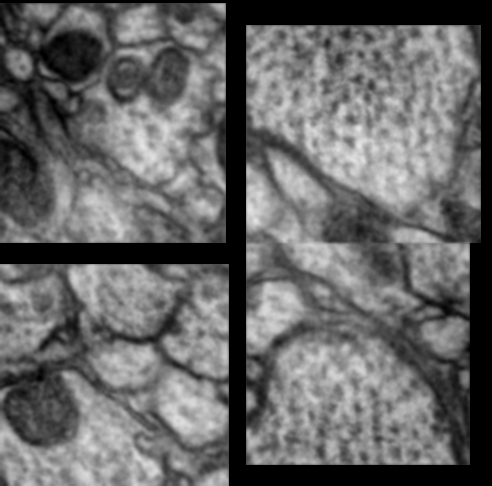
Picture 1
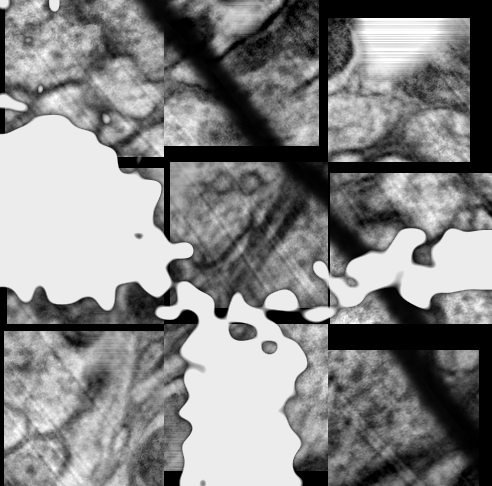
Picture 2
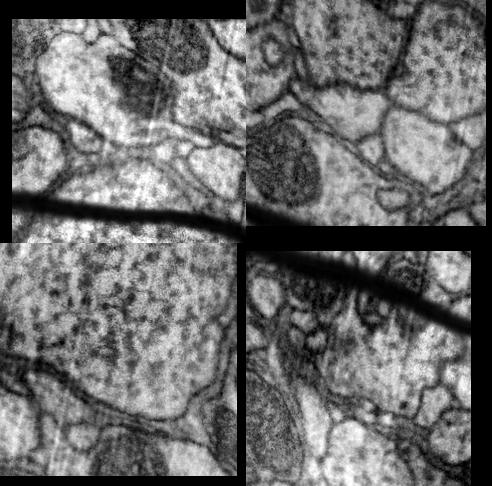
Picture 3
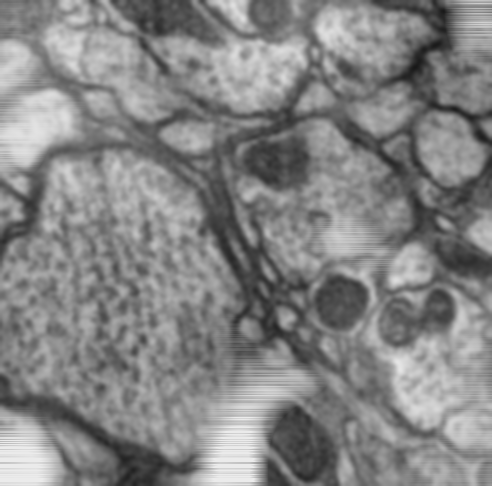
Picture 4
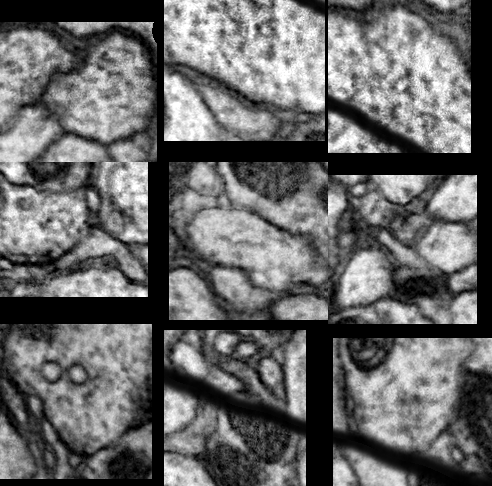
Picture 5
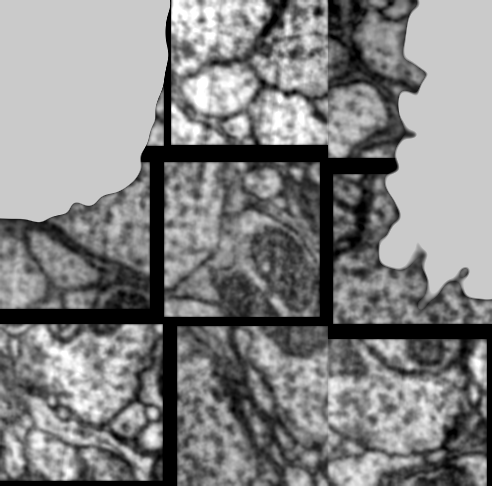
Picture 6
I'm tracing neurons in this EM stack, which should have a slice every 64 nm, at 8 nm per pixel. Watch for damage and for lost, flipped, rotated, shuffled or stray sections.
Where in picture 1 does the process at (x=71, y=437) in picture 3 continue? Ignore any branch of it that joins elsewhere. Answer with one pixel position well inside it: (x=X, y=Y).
(x=316, y=222)

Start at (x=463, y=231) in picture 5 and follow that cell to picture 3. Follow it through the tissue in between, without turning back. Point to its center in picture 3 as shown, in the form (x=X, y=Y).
(x=443, y=258)

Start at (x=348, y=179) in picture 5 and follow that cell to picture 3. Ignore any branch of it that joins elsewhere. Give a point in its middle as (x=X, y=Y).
(x=371, y=149)

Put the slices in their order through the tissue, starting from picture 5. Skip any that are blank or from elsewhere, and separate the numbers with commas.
5, 2, 4, 6, 1, 3

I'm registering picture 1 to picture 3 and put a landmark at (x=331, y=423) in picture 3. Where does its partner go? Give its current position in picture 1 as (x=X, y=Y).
(x=76, y=177)

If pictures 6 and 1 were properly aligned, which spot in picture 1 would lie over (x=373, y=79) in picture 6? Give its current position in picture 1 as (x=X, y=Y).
(x=302, y=276)

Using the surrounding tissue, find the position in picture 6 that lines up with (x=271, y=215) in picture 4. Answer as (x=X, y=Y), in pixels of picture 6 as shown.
(x=284, y=379)

